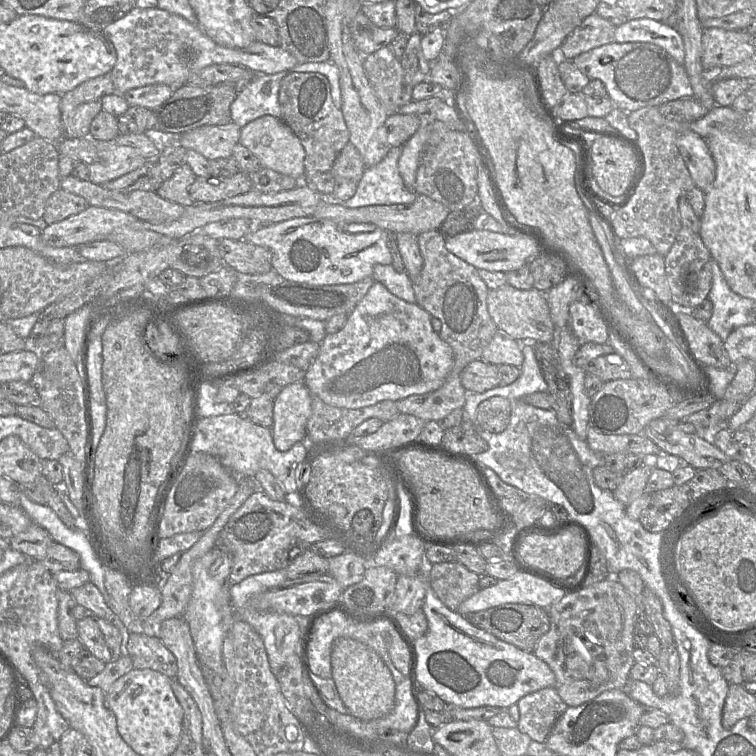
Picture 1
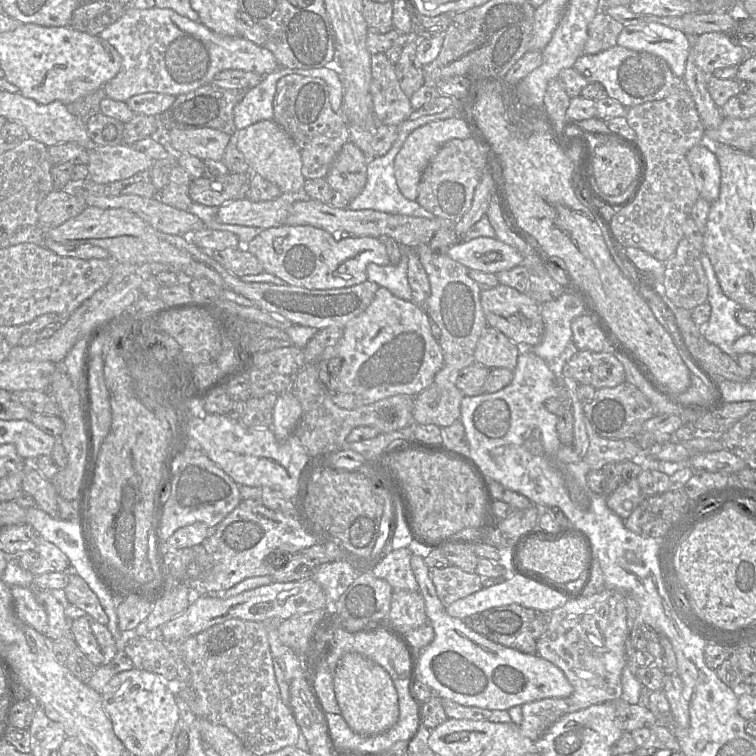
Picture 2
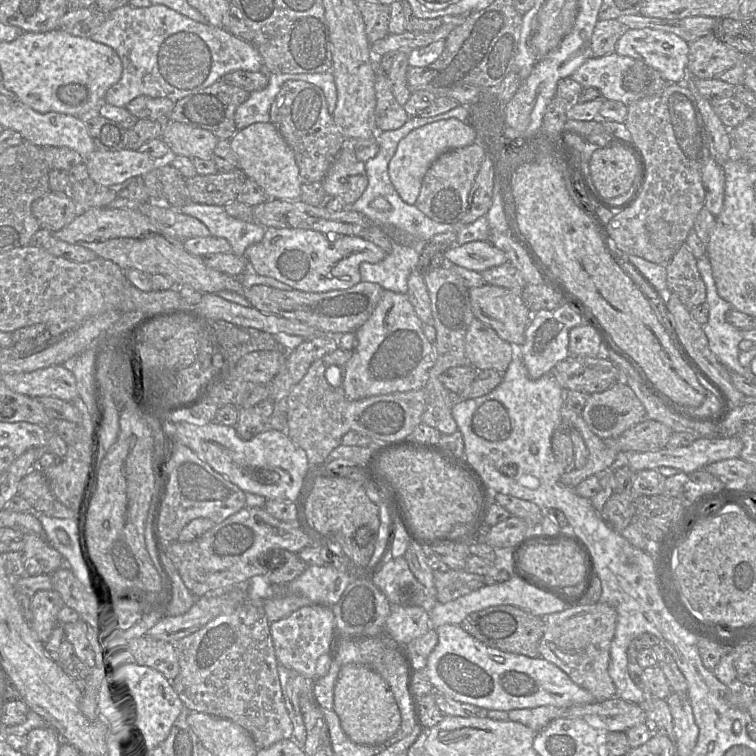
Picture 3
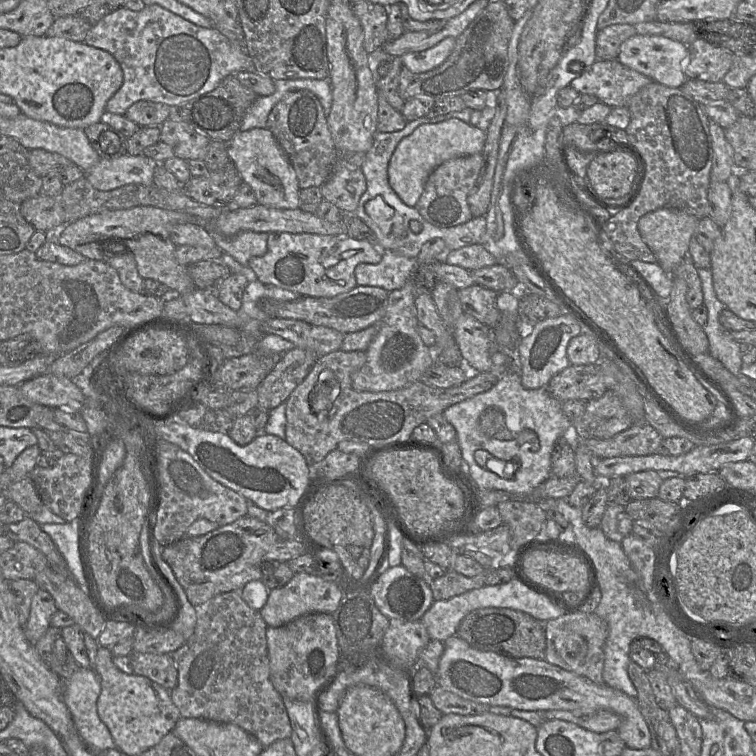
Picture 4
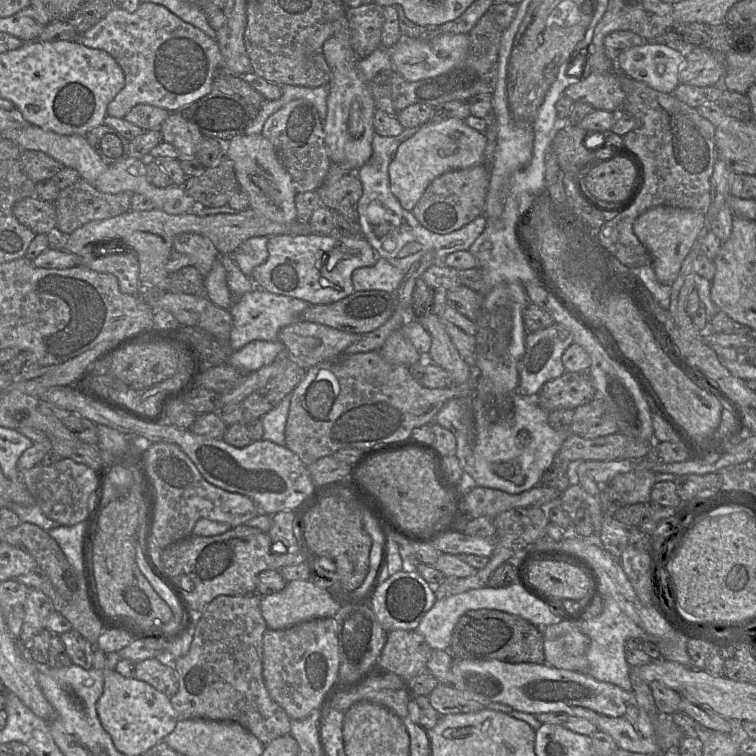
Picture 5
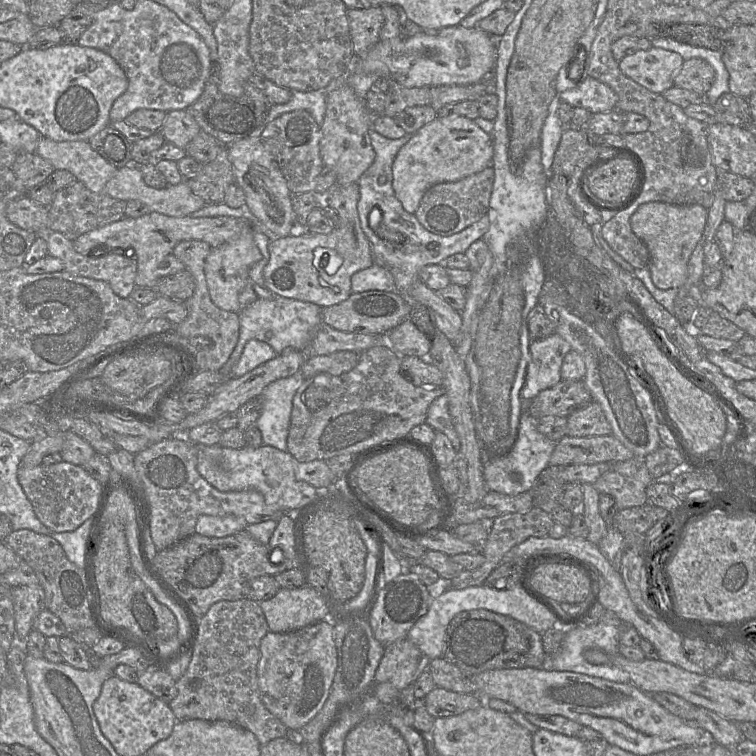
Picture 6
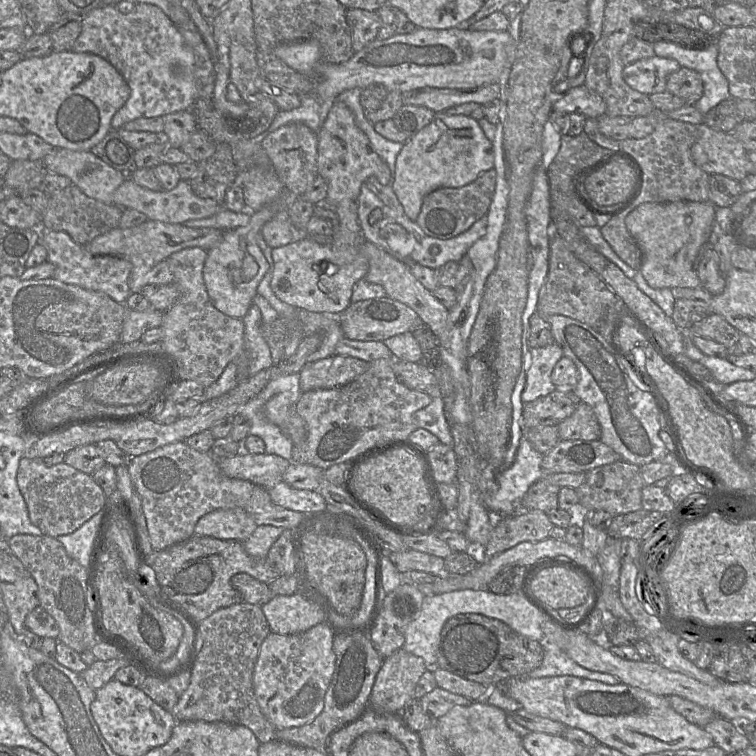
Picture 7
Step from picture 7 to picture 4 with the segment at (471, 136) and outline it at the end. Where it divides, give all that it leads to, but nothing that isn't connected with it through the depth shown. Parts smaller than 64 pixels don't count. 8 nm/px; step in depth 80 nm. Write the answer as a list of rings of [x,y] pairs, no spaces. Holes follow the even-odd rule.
[[[457,118],[421,125],[397,145],[388,165],[390,187],[407,206],[415,207],[435,168],[453,158],[482,153],[485,141],[483,129],[468,125]]]

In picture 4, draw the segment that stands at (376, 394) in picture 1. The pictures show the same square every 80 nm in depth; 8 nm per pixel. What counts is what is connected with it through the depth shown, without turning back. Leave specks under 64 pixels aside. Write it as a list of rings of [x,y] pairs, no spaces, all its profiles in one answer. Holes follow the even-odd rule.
[[[414,275],[405,285],[389,292],[387,306],[379,324],[379,331],[366,350],[366,362],[352,376],[352,387],[356,391],[383,392],[406,387],[421,381],[424,372],[435,363],[433,348],[424,344],[419,333],[414,299],[416,286]]]

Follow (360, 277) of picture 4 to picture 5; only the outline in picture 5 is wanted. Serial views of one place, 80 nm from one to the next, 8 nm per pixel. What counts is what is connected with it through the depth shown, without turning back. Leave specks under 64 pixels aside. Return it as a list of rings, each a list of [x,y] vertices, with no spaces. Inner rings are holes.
[[[379,258],[372,267],[354,270],[352,283],[355,291],[382,290],[395,293],[404,276],[405,272],[393,266],[387,259]]]

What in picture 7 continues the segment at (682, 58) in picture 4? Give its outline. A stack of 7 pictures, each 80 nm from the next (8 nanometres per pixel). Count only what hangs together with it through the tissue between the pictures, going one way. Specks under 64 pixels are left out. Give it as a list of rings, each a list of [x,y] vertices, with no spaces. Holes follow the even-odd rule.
[[[655,55],[624,66],[623,78],[634,90],[651,95],[665,91],[668,77],[680,67],[674,59]]]

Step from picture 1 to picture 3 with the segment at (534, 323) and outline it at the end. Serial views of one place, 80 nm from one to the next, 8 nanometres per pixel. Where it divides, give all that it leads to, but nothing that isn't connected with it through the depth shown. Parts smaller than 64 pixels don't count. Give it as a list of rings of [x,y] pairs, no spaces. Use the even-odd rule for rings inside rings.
[[[484,284],[469,288],[470,302],[475,318],[489,325],[503,340],[513,346],[521,346],[525,341],[525,329],[530,322],[531,312],[525,306],[520,291]]]

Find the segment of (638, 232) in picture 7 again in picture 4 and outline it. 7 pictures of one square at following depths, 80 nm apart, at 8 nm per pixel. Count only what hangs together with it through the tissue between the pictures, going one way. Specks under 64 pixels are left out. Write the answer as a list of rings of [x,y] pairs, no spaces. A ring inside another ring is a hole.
[[[659,208],[640,218],[638,229],[643,241],[669,275],[687,255],[698,222],[696,216],[671,208]]]

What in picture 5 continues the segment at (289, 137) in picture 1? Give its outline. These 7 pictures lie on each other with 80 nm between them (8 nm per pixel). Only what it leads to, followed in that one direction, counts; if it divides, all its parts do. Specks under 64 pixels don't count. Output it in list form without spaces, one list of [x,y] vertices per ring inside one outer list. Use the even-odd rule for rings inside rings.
[[[262,134],[236,136],[225,145],[225,155],[234,163],[238,184],[242,185],[248,194],[249,208],[277,223],[290,223],[296,220],[297,191],[291,175],[268,139]]]

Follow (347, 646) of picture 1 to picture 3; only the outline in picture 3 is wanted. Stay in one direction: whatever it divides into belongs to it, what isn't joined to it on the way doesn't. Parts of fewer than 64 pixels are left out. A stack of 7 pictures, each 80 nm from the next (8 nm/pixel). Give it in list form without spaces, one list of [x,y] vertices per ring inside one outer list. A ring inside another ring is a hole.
[[[348,664],[340,669],[334,688],[334,711],[345,734],[360,745],[385,745],[401,725],[400,710],[390,687],[380,674],[363,665]]]

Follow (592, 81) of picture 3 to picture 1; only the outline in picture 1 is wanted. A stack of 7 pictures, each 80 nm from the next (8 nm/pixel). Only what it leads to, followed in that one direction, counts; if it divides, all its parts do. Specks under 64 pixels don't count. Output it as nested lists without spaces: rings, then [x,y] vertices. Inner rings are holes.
[[[615,41],[581,53],[573,59],[573,62],[590,80],[601,80],[616,107],[627,113],[693,96],[685,67],[676,62],[665,50],[652,43]]]

